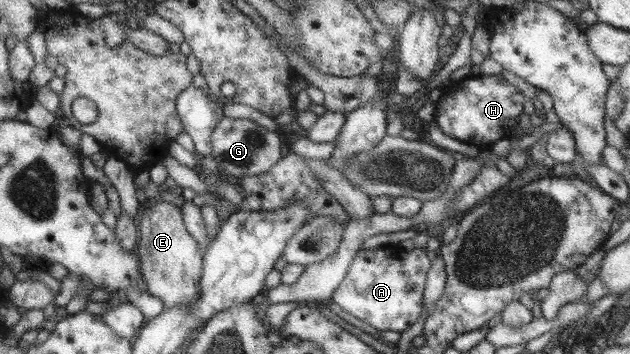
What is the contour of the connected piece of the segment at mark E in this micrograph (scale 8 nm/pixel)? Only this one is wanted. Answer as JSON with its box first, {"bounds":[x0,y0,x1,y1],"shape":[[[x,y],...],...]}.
{"bounds":[136,200,204,310],"shape":[[[160,200],[157,207],[153,206],[143,212],[139,220],[139,230],[140,238],[136,250],[142,278],[147,283],[147,292],[164,302],[164,310],[197,300],[200,297],[199,281],[204,253],[186,229],[181,208]]]}

